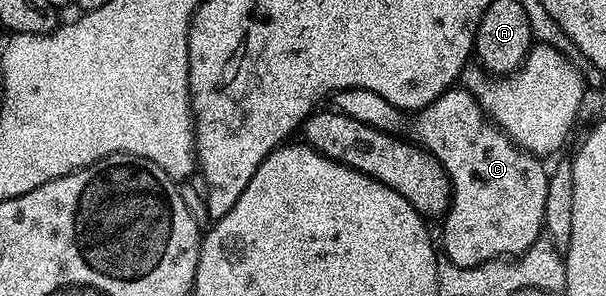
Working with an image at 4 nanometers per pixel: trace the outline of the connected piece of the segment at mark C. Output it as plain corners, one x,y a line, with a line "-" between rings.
452,88
447,90
441,96
437,96
437,100
433,100
433,104
429,104
424,110
414,111
411,122
410,137
414,139
423,149
428,150
433,157
438,160
445,168
445,172
451,181
451,205
442,219
443,225
443,246
441,242
442,257
448,258
457,264
460,268
473,268
474,265
485,264
486,261
497,261
499,259
516,259
524,254
535,241
541,238
544,233
543,217
545,216
545,200
547,199
547,180
549,177
548,167
543,167
538,157
533,154
528,154
526,150
515,145
515,142
510,138
505,131
500,130
494,122
488,118
487,114
481,108
481,104
477,99
469,93
465,88

